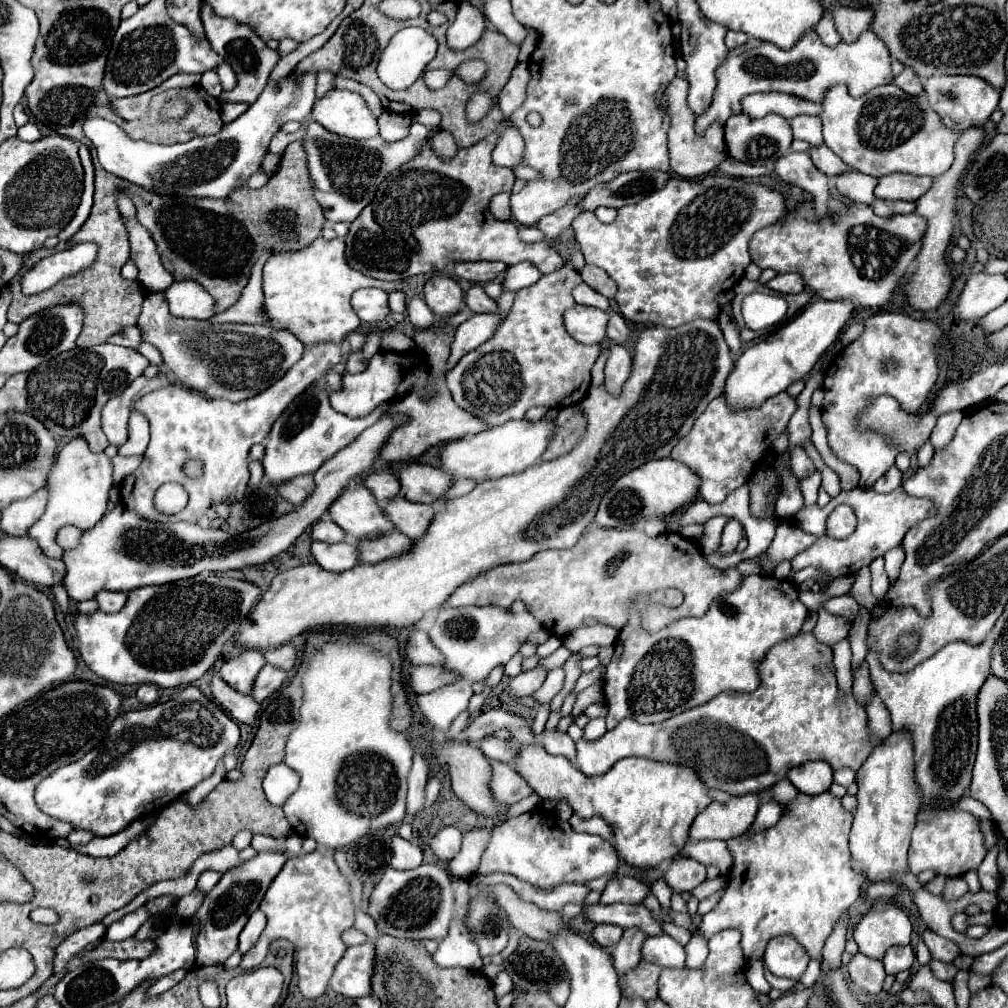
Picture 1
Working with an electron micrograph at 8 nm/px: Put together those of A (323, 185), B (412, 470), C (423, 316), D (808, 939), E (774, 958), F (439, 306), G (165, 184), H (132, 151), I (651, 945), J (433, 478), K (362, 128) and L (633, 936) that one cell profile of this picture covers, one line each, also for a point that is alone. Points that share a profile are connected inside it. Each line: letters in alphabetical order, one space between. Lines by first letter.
A
B J
C
D
E
F
G H
I
K
L

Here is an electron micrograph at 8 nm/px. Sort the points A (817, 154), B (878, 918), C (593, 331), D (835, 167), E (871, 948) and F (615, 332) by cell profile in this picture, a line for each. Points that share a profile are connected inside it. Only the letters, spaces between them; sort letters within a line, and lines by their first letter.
A D
B E
C
F

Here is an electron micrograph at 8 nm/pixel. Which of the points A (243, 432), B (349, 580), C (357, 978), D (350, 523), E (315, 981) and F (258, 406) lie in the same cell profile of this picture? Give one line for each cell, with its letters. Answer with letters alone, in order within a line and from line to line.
A F
B
C
D
E

